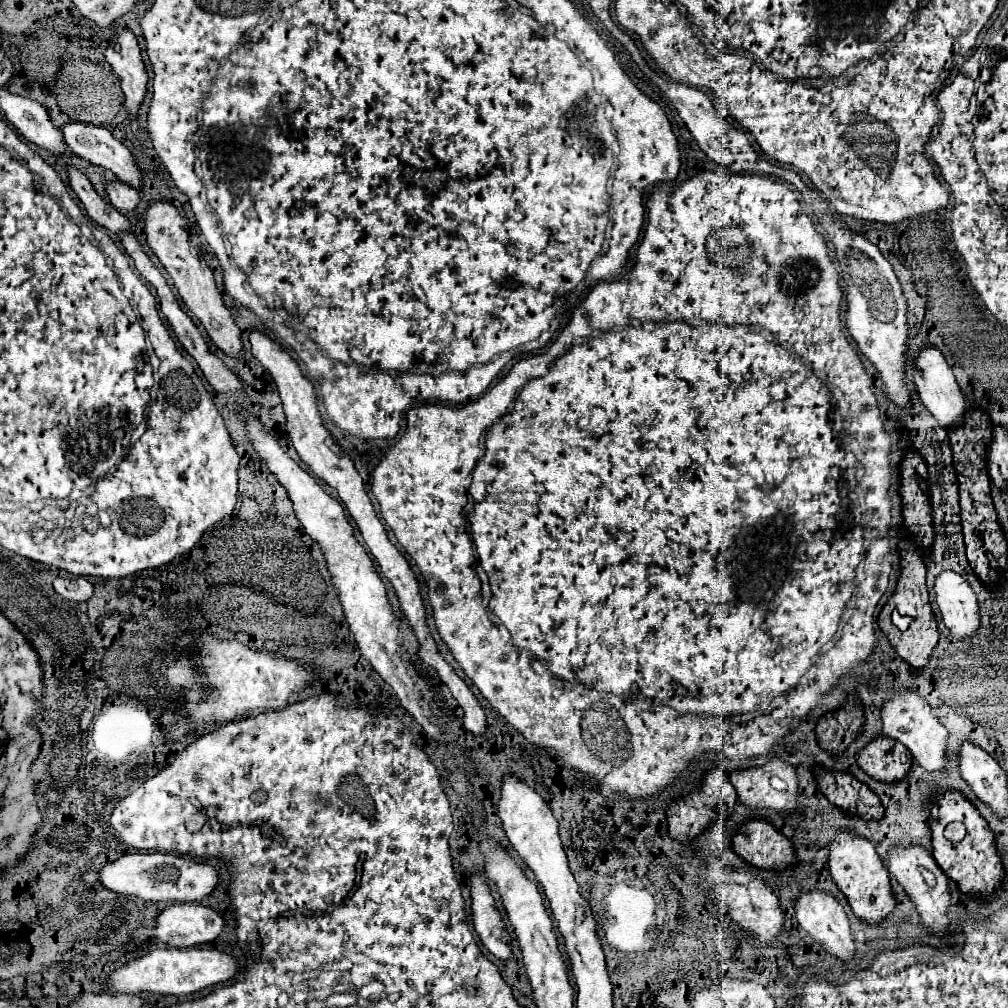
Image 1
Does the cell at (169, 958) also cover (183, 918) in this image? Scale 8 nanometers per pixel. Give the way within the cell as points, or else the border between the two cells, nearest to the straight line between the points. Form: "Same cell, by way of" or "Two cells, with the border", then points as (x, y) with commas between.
Two cells, with the border (163, 946), (175, 948), (190, 948), (193, 946), (212, 946)

